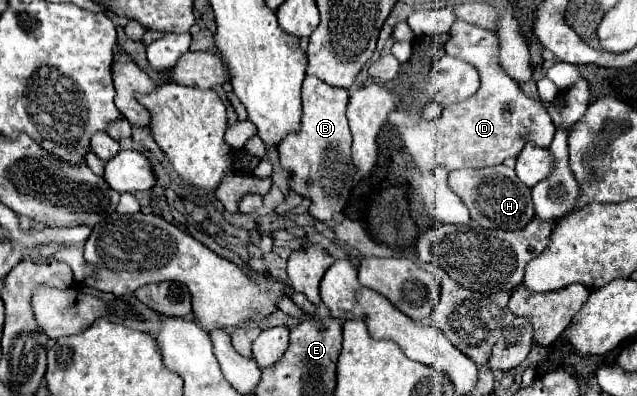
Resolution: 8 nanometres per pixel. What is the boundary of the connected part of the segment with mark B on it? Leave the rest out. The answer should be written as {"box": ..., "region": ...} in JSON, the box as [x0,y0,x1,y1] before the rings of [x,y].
{"box":[279,76,355,222],"region":[[[307,76],[303,84],[303,118],[297,132],[289,132],[281,144],[279,160],[285,170],[289,170],[289,186],[293,192],[311,198],[309,214],[321,222],[331,220],[345,206],[349,186],[355,176],[351,162],[351,130],[345,118],[349,92],[343,88],[333,88],[315,76]]]}

